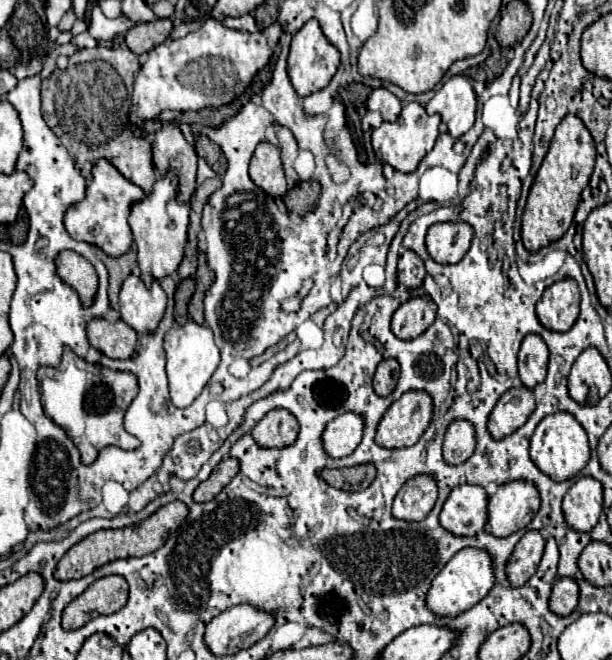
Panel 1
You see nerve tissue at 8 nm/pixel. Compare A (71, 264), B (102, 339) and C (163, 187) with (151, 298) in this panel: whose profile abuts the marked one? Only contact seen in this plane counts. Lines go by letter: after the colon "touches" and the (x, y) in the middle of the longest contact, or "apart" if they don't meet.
A: apart
B: touches (129, 326)
C: touches (146, 284)

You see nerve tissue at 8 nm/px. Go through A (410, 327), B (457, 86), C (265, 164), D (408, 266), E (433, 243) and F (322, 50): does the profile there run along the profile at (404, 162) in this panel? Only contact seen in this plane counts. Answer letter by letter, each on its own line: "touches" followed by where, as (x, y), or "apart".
A: apart
B: touches (434, 113)
C: apart
D: apart
E: apart
F: apart

